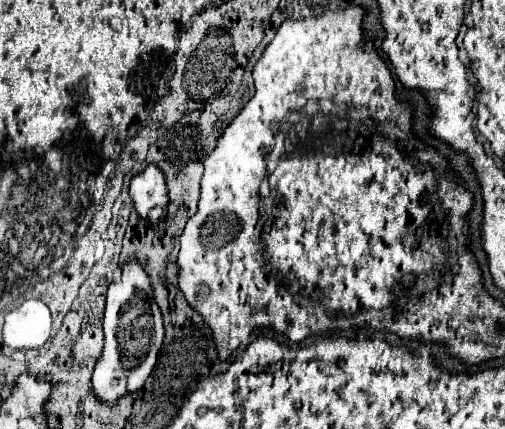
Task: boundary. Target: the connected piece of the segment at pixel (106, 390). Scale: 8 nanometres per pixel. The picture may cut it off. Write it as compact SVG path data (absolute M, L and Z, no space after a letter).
M130 254L120 266L120 280L112 282L104 312L104 352L92 374L92 388L102 404L116 404L124 394L138 392L152 372L164 338L162 312L152 296L152 282L146 268Z

